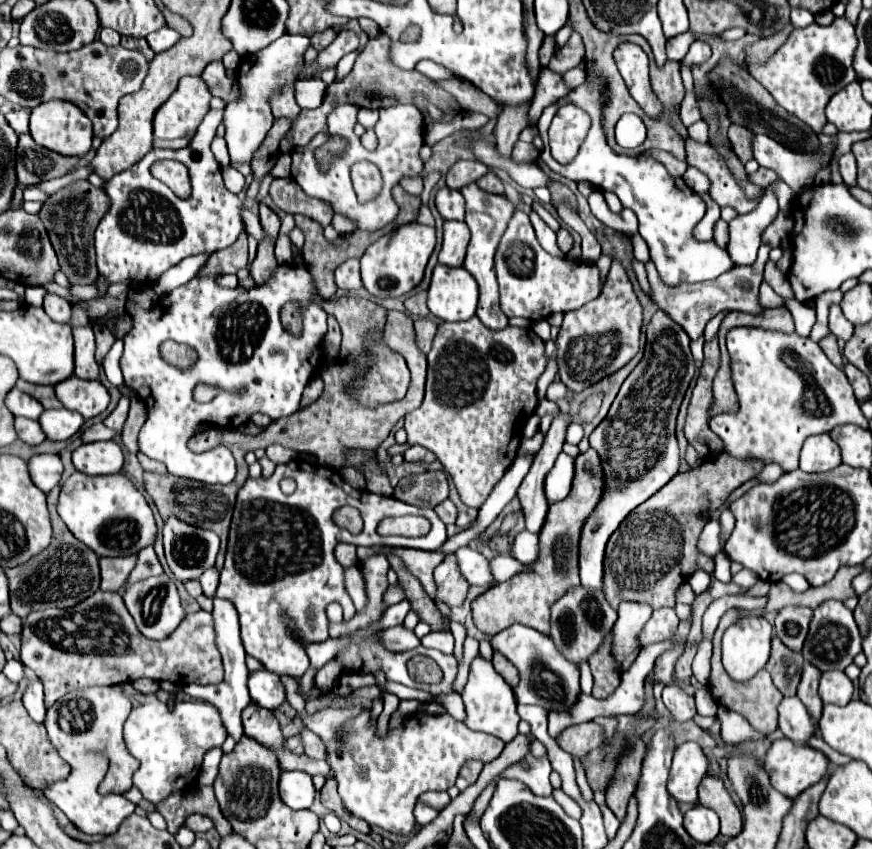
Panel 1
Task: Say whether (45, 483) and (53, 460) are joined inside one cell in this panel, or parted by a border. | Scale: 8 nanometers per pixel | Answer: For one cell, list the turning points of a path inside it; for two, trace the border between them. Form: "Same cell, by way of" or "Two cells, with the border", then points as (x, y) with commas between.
Same cell, by way of (39, 470)

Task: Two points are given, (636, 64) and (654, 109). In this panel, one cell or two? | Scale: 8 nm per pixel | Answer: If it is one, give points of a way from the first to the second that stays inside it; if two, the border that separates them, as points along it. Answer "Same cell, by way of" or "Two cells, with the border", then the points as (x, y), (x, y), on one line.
Same cell, by way of (639, 88)

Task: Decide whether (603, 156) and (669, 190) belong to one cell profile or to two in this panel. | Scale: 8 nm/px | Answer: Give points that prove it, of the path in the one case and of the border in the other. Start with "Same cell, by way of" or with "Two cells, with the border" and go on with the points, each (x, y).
Same cell, by way of (653, 188)

